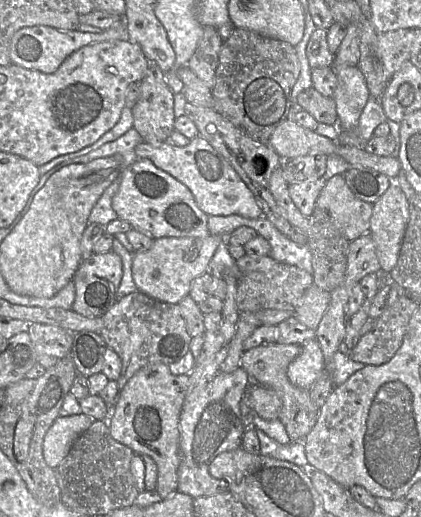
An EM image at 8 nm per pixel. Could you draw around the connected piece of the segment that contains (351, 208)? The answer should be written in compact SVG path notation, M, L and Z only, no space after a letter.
M342 175L325 182L315 208L328 212L349 242L369 233L373 204L355 197Z

